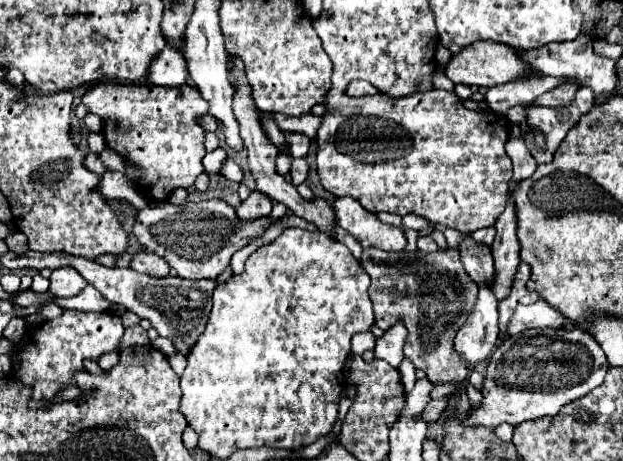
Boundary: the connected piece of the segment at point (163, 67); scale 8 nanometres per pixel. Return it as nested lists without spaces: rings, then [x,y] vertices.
[[[165,46],[149,64],[145,82],[163,84],[163,86],[179,86],[187,78],[187,66],[183,66],[183,56],[179,50]]]

